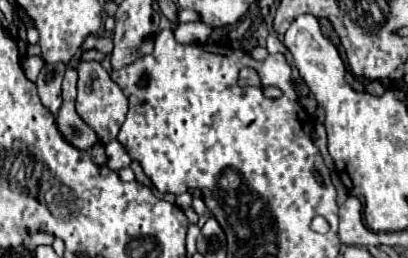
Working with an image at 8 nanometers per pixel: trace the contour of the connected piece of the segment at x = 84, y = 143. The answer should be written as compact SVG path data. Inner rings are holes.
M68 67L64 73L62 83L62 107L56 115L56 125L62 133L62 137L76 149L88 151L98 143L98 137L90 125L84 123L84 119L74 111L74 99L76 99L76 79L78 73Z

